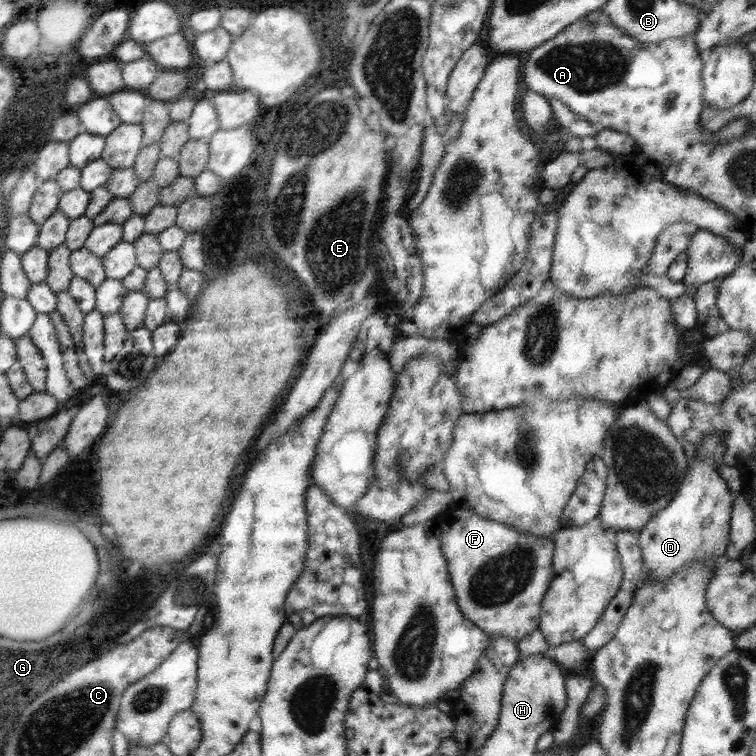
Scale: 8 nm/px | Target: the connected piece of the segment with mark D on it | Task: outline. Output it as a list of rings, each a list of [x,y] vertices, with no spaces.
[[[707,432],[696,447],[698,457],[694,457],[694,465],[685,472],[674,498],[636,533],[644,559],[645,579],[667,580],[690,561],[725,556],[734,492],[716,471],[716,466],[723,464],[726,450],[723,432]]]

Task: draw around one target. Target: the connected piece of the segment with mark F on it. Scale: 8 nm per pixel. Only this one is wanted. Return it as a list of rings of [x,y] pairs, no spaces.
[[[452,506],[439,518],[436,525],[441,536],[442,553],[448,563],[451,585],[454,587],[458,607],[462,615],[473,622],[489,637],[507,636],[511,640],[520,640],[539,626],[542,600],[553,579],[552,558],[554,558],[554,539],[556,532],[536,537],[530,533],[520,533],[508,525],[486,520],[471,510]]]

